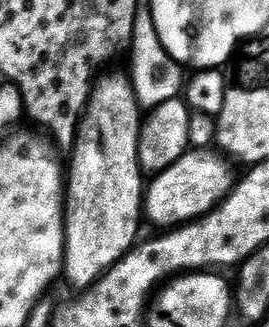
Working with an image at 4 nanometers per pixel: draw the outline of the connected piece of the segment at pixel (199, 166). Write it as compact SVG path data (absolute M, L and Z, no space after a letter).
M190 150L176 161L168 170L157 173L149 181L144 192L144 216L158 227L158 230L170 230L175 226L190 223L225 200L230 189L236 183L233 176L220 161L206 150Z

